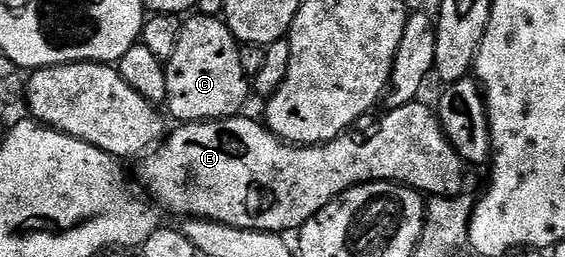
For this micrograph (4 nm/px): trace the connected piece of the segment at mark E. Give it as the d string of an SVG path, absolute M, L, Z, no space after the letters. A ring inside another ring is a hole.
M415 101L400 109L389 109L382 120L370 117L360 119L340 137L313 145L285 142L259 120L258 124L254 119L245 119L242 113L226 119L184 123L175 126L175 131L173 128L160 146L145 156L142 179L151 191L149 194L153 202L167 212L175 211L181 217L212 219L236 229L275 233L297 232L312 217L316 217L324 205L359 183L401 183L403 187L412 187L430 197L445 195L448 188L461 188L458 186L462 183L464 164L448 141L437 110L431 104L429 107L422 102Z

